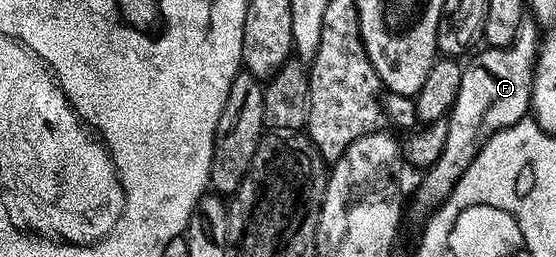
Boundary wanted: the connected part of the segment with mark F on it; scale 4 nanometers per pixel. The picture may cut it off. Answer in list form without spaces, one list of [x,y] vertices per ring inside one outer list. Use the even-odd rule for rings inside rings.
[[[525,22],[517,30],[517,38],[510,48],[484,47],[484,52],[471,65],[468,63],[464,67],[461,90],[457,90],[455,104],[446,121],[445,146],[437,162],[422,173],[423,178],[415,192],[411,208],[415,217],[426,219],[451,196],[456,182],[464,176],[473,158],[485,146],[485,142],[493,138],[493,134],[513,126],[528,115],[531,107],[531,73],[540,40],[536,25]]]

